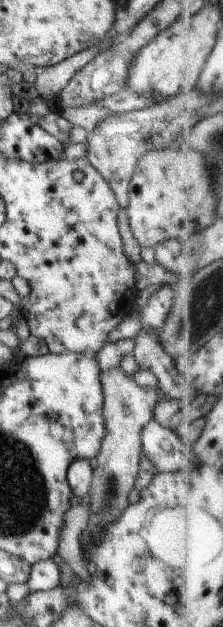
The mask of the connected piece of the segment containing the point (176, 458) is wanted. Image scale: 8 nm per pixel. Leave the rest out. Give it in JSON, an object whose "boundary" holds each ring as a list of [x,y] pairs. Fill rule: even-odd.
{"boundary":[[[154,418],[143,426],[140,439],[143,452],[156,472],[194,471],[199,467],[196,443],[182,441]]]}

